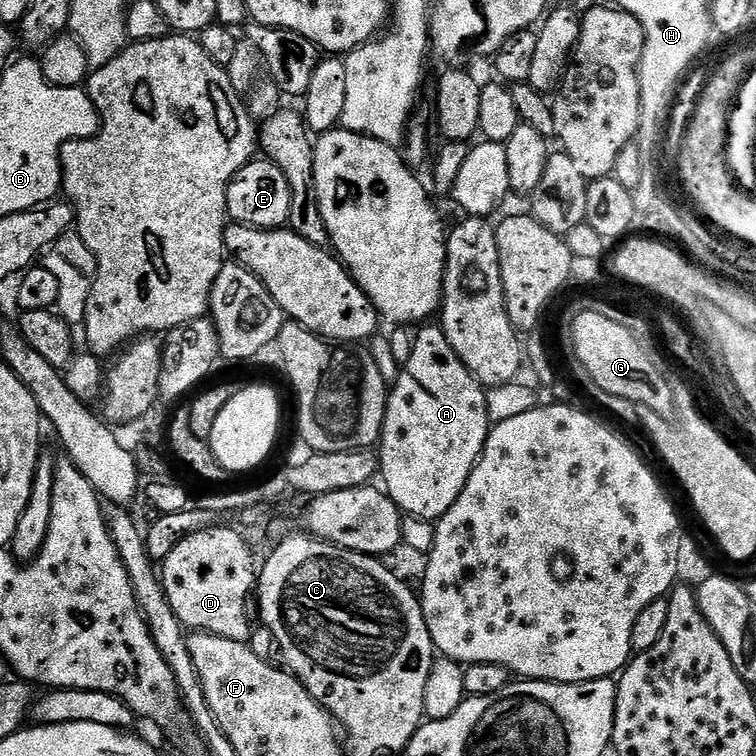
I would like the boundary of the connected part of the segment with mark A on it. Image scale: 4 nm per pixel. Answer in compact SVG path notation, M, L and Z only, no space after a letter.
M432 326L421 327L421 332L415 333L409 361L400 368L400 377L391 385L378 455L379 475L384 476L383 491L400 507L401 513L435 522L444 517L454 502L458 502L458 494L462 494L484 449L490 421L485 385L473 376L458 354L454 354L450 342L444 337L444 329L428 327Z

